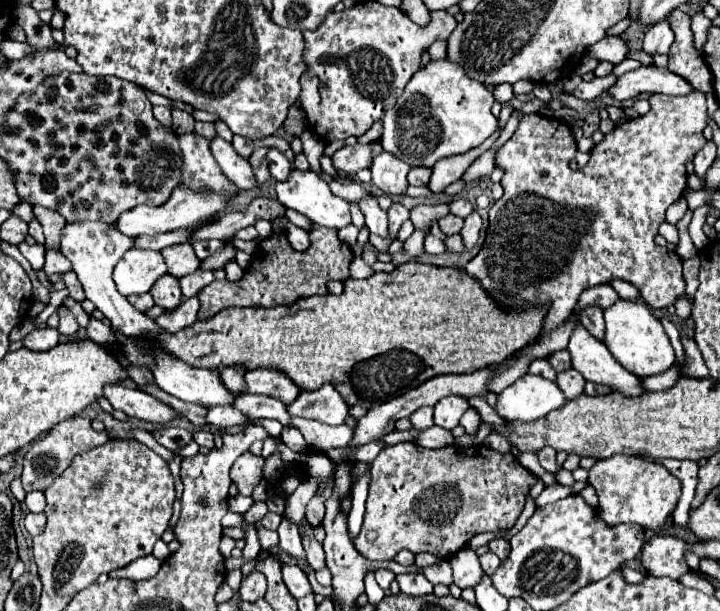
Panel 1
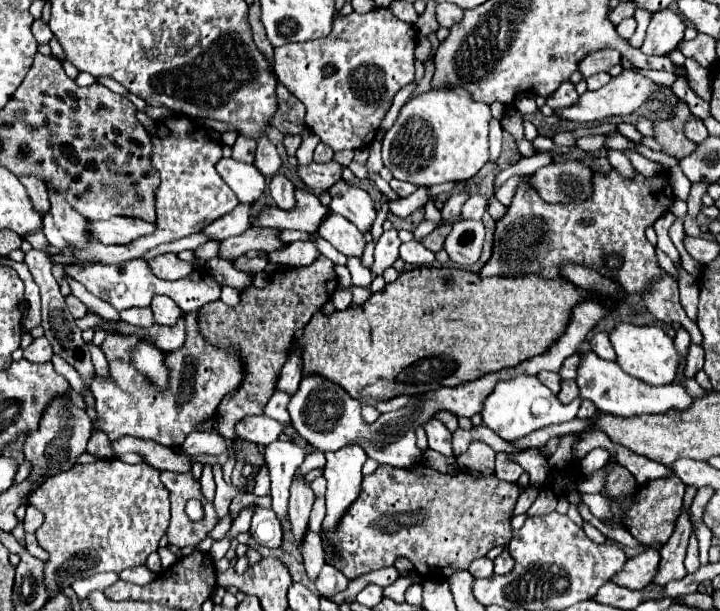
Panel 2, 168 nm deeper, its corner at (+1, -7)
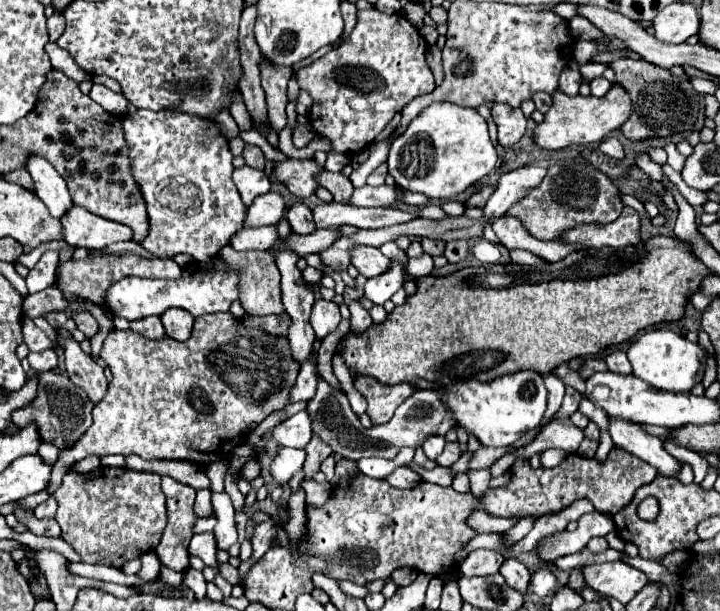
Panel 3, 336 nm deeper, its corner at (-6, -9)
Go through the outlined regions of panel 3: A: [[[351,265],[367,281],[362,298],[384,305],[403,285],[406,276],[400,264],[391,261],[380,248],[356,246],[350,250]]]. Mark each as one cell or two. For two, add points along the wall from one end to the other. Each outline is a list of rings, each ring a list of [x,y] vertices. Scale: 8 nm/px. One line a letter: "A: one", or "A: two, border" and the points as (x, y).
A: two, border (391, 261), (389, 267), (384, 272), (367, 280)

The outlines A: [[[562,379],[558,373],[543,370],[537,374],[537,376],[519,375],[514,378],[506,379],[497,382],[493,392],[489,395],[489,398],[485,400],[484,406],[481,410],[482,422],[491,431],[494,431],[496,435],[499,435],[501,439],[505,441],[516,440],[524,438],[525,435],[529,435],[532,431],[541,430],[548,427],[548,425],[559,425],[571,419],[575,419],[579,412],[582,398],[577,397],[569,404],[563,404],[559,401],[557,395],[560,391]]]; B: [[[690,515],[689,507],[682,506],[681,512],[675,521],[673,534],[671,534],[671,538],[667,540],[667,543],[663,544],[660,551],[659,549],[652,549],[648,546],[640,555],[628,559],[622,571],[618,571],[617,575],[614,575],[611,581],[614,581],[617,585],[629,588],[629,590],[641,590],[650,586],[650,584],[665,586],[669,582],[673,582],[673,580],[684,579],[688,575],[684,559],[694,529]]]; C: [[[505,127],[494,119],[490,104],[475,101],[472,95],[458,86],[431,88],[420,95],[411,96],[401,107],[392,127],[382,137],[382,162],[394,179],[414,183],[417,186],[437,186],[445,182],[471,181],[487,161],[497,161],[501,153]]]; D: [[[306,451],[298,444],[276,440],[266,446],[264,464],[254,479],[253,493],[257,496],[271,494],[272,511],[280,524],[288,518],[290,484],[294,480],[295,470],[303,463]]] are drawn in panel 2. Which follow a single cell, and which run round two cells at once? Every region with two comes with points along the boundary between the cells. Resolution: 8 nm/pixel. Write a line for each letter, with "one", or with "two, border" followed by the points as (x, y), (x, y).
A: two, border (535, 377), (546, 386), (556, 395)
B: two, border (660, 551), (660, 560), (652, 580), (653, 583)
C: two, border (493, 118), (488, 125), (488, 151), (490, 158)
D: two, border (265, 465), (269, 474), (270, 493)

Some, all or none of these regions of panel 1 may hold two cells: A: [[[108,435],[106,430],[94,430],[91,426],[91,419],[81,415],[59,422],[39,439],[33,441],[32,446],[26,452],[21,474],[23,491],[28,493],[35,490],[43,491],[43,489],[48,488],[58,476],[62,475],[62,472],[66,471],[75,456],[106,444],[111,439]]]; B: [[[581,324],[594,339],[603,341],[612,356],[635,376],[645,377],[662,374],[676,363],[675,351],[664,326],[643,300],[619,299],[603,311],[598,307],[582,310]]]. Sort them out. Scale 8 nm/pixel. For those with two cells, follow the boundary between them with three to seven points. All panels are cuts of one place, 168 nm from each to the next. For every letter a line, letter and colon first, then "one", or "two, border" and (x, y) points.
A: one
B: two, border (603, 311), (602, 315), (605, 326), (603, 341)

